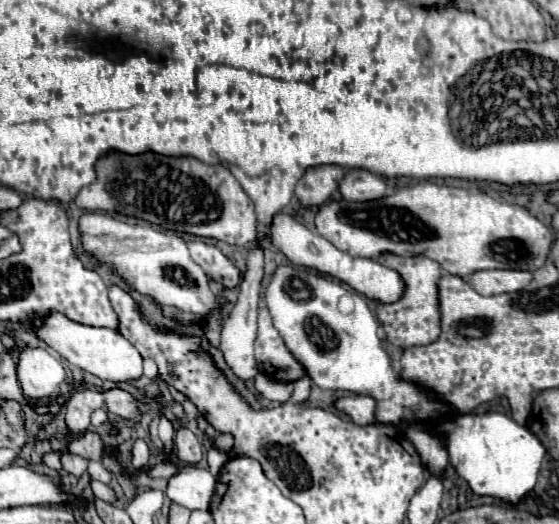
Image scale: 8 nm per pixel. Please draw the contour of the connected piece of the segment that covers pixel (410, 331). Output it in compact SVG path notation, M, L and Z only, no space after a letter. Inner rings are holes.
M379 255L379 263L385 267L391 267L397 271L405 283L405 291L399 301L395 303L375 303L377 319L385 331L385 337L389 343L407 349L413 345L429 345L435 339L439 339L441 331L441 313L439 313L439 289L437 283L441 279L441 267L433 259L427 259L423 255L417 257L399 257L399 255Z

